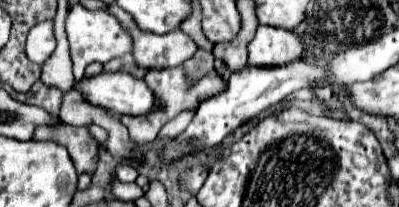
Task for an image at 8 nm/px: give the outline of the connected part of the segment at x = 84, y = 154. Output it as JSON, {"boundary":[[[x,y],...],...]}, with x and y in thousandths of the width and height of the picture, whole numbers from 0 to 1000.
{"boundary":[[[95,614],[85,643],[85,681],[135,681],[170,720],[190,836],[236,836],[246,787],[246,681],[226,652],[216,614]]]}

